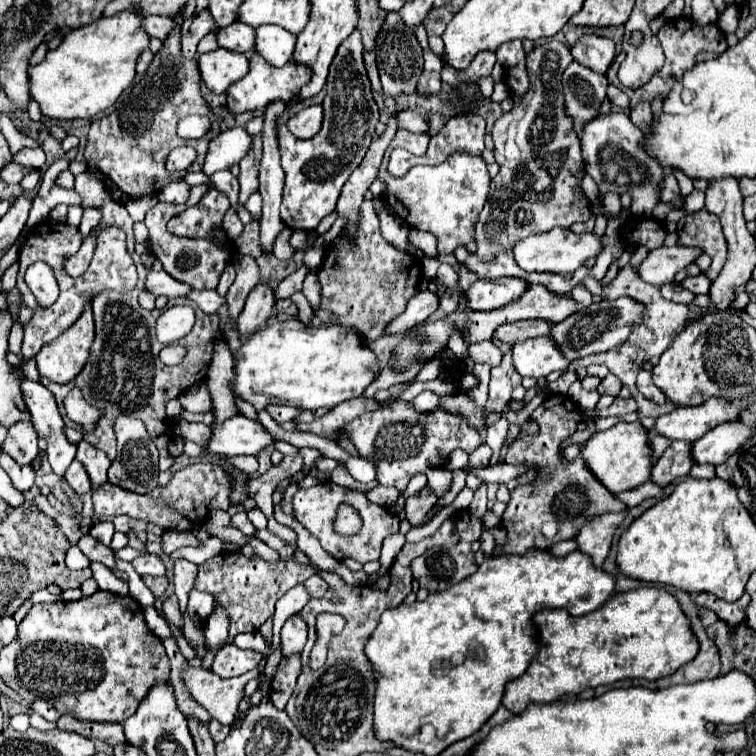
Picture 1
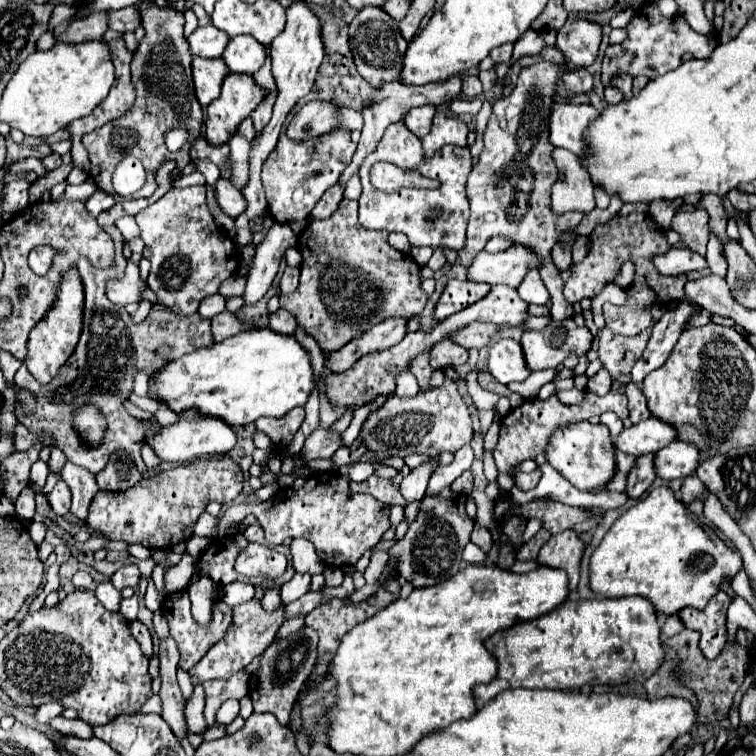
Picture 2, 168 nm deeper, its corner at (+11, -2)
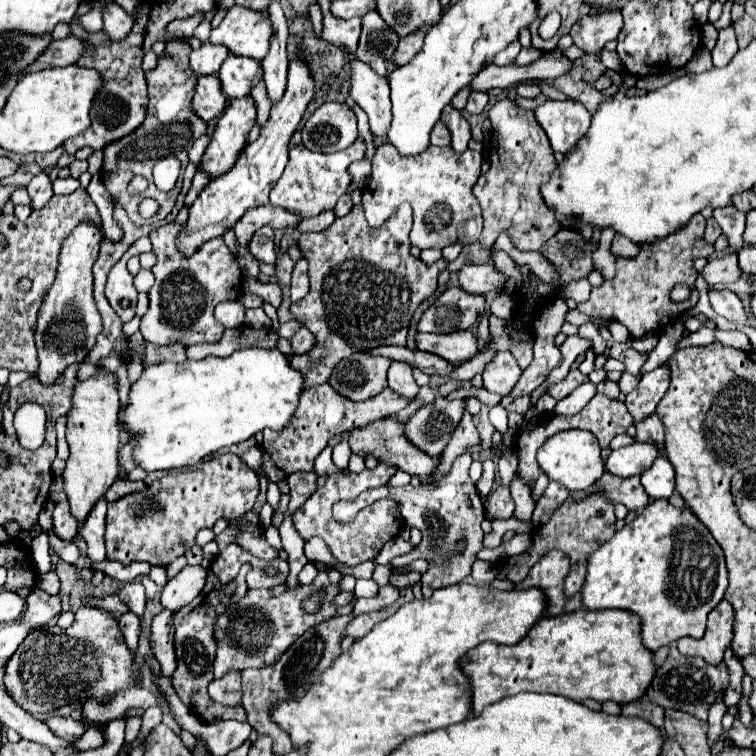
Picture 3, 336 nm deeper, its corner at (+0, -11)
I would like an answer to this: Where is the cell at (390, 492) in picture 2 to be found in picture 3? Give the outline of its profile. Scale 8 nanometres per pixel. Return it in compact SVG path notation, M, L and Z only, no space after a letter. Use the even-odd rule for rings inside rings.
M467 452L467 454L459 456L459 460L455 460L451 472L435 486L433 484L421 484L417 488L413 488L413 486L401 486L401 488L379 486L379 488L365 490L357 500L340 500L335 503L333 506L334 518L339 522L347 523L354 519L361 508L373 504L379 498L397 500L405 522L411 526L417 526L421 530L423 538L409 554L403 554L401 558L395 558L395 560L425 558L429 562L429 570L421 576L423 596L427 598L437 588L463 582L471 574L471 566L477 558L477 552L483 548L481 522L485 518L485 510L483 510L483 500L481 500L475 484L469 478L469 466L471 466L471 454ZM459 542L465 542L463 550L457 548Z

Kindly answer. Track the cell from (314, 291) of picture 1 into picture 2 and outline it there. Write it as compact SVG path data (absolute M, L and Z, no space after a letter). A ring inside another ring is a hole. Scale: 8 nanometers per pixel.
M286 267L284 275L282 275L282 279L280 279L280 291L282 291L284 295L296 291L298 279L300 279L300 269L298 269L298 267Z

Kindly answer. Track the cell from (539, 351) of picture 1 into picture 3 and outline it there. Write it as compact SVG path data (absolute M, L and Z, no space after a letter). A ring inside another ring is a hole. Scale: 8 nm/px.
M499 352L483 370L483 386L489 392L507 396L511 394L511 388L515 388L521 372L523 370L511 352Z

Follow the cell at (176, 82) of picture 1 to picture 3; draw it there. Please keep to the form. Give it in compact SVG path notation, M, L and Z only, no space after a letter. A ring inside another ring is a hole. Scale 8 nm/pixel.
M169 40L165 46L165 54L159 56L157 66L153 70L147 72L147 84L149 84L149 112L145 122L131 134L125 138L119 138L115 142L111 142L107 148L103 148L103 168L101 168L101 180L107 188L107 192L113 196L113 202L123 206L125 212L129 214L131 222L137 226L143 224L153 224L157 220L163 220L175 206L175 198L181 192L181 186L177 184L171 192L161 192L155 184L153 184L153 176L151 170L155 166L157 160L165 158L165 156L175 156L181 160L183 168L189 164L187 160L187 152L193 146L193 142L203 136L207 132L207 122L199 120L191 108L191 100L195 94L195 84L197 84L197 76L189 66L187 56L191 54L191 44L187 40ZM133 176L145 176L149 180L149 188L143 194L143 198L155 198L159 204L159 210L153 218L141 218L139 214L139 204L135 202L135 196L131 196L127 192L127 184Z

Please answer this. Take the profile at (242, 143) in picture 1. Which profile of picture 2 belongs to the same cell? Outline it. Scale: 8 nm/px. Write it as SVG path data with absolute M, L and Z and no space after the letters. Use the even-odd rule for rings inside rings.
M194 161L194 165L196 165L196 169L206 177L206 185L214 189L214 187L216 187L216 181L220 179L218 167L216 167L214 163L210 163L210 161Z

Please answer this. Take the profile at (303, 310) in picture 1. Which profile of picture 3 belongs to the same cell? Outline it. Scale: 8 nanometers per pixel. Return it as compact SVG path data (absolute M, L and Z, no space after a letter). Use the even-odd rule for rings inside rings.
M435 398L435 402L419 408L405 424L407 440L427 452L429 456L439 456L449 444L453 430L459 426L465 412L463 400Z

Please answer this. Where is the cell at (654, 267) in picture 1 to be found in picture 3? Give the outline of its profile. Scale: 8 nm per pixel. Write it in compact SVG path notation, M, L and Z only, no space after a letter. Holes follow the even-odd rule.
M721 256L721 258L711 258L707 266L701 270L701 276L709 286L725 286L731 284L739 278L741 268L737 262L737 256Z

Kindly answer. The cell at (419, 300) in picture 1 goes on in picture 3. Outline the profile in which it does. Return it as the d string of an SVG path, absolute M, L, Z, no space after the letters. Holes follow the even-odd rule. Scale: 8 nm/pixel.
M367 352L341 360L329 384L349 400L367 400L387 386L387 370L393 360L387 356L371 356Z

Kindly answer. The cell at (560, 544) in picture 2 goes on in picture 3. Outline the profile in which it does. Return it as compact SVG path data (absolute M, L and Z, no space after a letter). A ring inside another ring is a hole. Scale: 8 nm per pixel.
M551 550L535 564L535 568L531 568L529 576L523 582L519 582L517 588L529 588L529 586L541 588L549 600L545 610L547 616L579 610L583 606L581 602L583 596L577 592L575 596L567 598L563 592L563 584L569 570L571 570L571 560L567 560L567 554Z

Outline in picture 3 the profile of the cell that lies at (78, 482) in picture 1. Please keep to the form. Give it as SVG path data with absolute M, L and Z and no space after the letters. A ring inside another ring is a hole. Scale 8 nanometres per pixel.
M67 500L55 504L55 510L53 510L53 530L63 540L73 540L75 534L77 534L75 516L71 516L71 510L67 508Z

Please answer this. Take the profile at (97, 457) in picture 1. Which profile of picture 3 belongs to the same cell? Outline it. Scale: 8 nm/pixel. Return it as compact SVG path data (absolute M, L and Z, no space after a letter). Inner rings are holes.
M99 500L95 508L91 508L87 520L83 522L83 528L79 534L87 540L87 556L93 562L105 560L105 542L103 542L103 532L105 532L105 512L107 512L107 500Z

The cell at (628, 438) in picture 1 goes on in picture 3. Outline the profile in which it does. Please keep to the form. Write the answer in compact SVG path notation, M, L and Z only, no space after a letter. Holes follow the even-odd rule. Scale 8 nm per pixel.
M567 430L567 432L555 434L539 448L537 462L541 470L549 476L549 480L561 482L571 492L581 492L591 488L591 484L595 484L595 480L599 480L599 476L605 474L601 446L597 444L597 438L593 436L593 432L587 432L587 430Z

